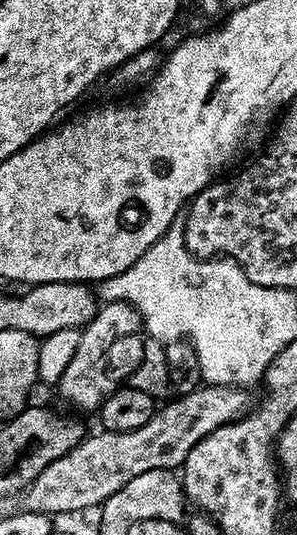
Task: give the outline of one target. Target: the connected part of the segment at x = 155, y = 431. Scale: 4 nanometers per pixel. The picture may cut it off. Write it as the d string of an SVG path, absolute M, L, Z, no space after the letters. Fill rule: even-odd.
M203 384L197 390L175 397L173 399L175 402L167 401L165 403L167 406L163 410L161 407L155 413L154 418L148 420L148 424L144 424L144 428L136 428L132 432L112 430L94 434L91 438L90 435L83 437L79 446L72 448L72 452L68 452L60 460L52 460L52 464L48 464L48 468L44 468L44 472L40 472L38 479L28 487L29 505L33 509L51 516L74 514L77 510L90 510L93 506L94 509L101 507L102 503L108 500L108 496L112 496L112 492L120 492L120 488L124 488L124 484L128 484L128 480L132 480L132 476L140 476L140 472L177 471L188 456L188 452L192 452L192 448L196 444L200 444L200 440L204 440L204 436L208 436L208 432L216 432L216 428L234 422L247 413L246 394L245 389L237 386Z

